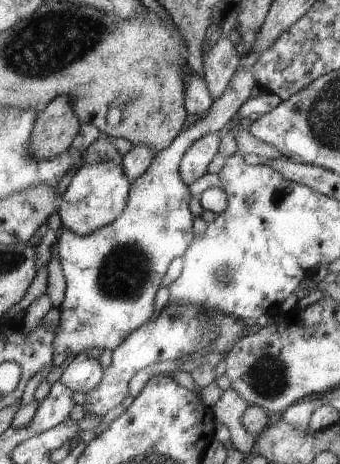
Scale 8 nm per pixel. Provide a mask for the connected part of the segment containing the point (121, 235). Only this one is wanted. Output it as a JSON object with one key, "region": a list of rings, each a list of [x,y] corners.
{"region":[[[251,68],[249,70],[239,69],[239,71],[235,71],[235,75],[233,75],[227,90],[223,93],[223,95],[214,101],[211,110],[205,116],[195,118],[195,122],[190,124],[189,128],[185,132],[181,132],[181,134],[172,143],[172,146],[157,152],[152,160],[151,165],[148,166],[148,169],[140,177],[137,177],[137,179],[132,181],[132,190],[131,194],[128,196],[128,204],[125,207],[124,214],[122,214],[120,218],[115,219],[115,221],[113,221],[109,226],[101,227],[100,230],[96,230],[94,233],[85,236],[76,235],[75,232],[66,228],[61,233],[59,240],[56,242],[55,256],[61,262],[63,275],[67,280],[67,289],[65,291],[65,300],[59,307],[61,320],[56,331],[55,358],[52,360],[53,363],[62,363],[72,353],[75,353],[77,356],[78,354],[88,353],[89,350],[93,348],[100,350],[101,353],[106,349],[113,352],[117,347],[121,346],[121,343],[124,343],[124,340],[128,338],[133,331],[136,331],[139,329],[139,327],[144,326],[144,324],[151,319],[153,313],[155,313],[155,293],[157,293],[157,289],[159,289],[159,281],[161,281],[161,279],[163,279],[163,275],[167,273],[167,269],[169,269],[171,261],[173,261],[175,257],[182,257],[186,251],[186,248],[194,239],[193,229],[191,229],[191,227],[193,227],[193,215],[191,215],[191,211],[189,211],[191,193],[189,193],[188,184],[182,179],[180,163],[183,161],[185,153],[189,150],[189,147],[192,146],[194,142],[199,140],[201,137],[208,135],[209,133],[220,132],[227,128],[227,125],[230,123],[231,119],[233,119],[233,116],[237,112],[242,111],[245,105],[247,105],[247,102],[251,99],[251,93],[256,86],[258,86],[258,84],[255,77],[252,75]]]}

